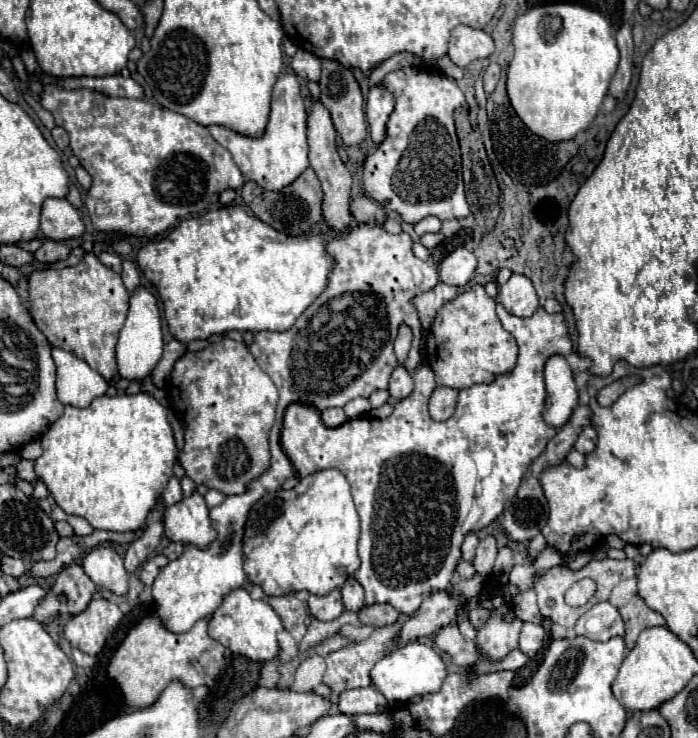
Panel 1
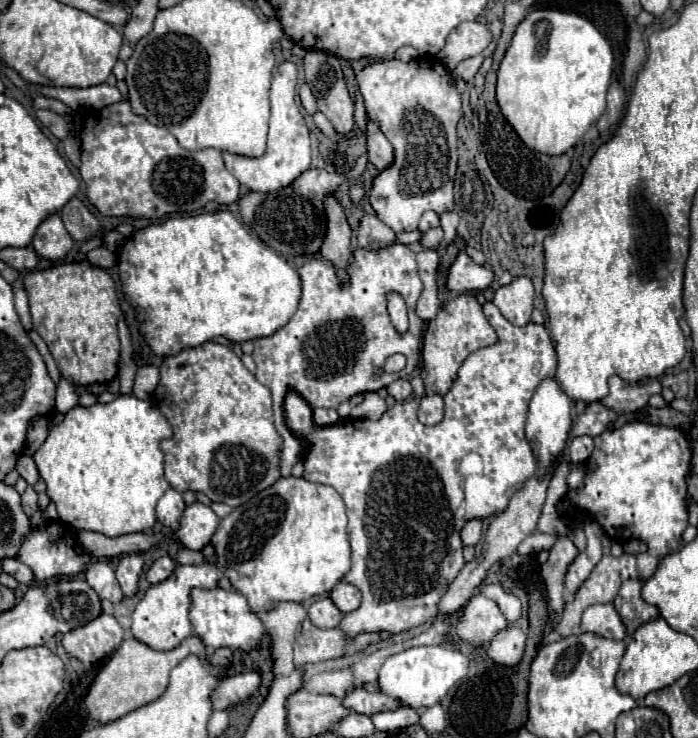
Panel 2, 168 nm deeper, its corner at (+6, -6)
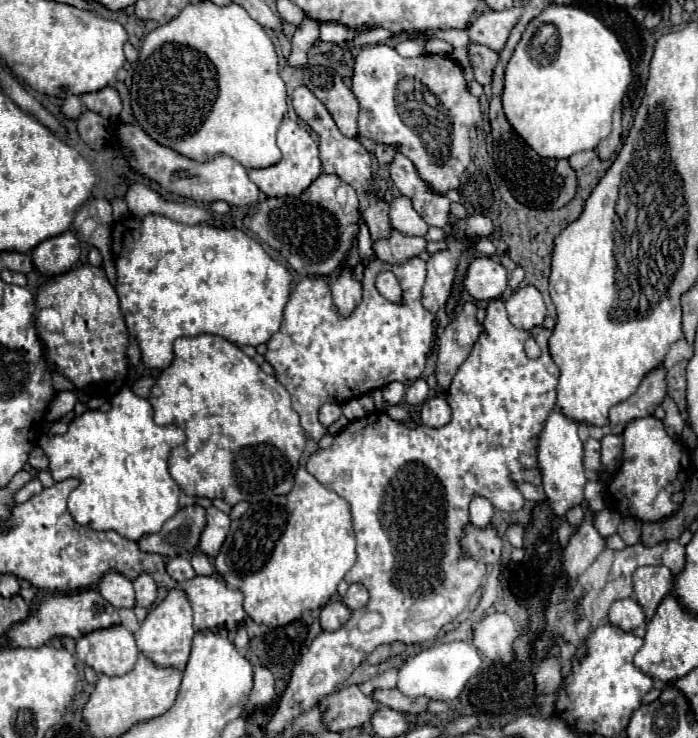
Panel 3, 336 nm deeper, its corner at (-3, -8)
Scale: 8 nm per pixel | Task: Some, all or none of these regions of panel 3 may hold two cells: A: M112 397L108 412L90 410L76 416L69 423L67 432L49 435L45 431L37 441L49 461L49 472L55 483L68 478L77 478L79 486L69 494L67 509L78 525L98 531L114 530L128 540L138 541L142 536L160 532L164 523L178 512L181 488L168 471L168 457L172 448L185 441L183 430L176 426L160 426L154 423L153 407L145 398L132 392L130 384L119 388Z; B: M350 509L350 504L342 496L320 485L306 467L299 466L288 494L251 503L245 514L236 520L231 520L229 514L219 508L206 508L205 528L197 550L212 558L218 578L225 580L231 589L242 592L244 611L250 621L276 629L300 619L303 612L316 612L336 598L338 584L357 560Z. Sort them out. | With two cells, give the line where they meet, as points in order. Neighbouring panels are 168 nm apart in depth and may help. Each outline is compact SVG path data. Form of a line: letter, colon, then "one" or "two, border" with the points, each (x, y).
A: one
B: two, border (231, 520), (219, 551), (212, 558)

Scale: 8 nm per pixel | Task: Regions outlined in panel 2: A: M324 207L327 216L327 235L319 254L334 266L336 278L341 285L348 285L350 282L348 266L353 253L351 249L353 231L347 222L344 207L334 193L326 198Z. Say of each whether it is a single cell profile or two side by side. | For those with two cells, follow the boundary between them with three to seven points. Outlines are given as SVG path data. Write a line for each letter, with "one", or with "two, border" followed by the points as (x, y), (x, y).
A: one

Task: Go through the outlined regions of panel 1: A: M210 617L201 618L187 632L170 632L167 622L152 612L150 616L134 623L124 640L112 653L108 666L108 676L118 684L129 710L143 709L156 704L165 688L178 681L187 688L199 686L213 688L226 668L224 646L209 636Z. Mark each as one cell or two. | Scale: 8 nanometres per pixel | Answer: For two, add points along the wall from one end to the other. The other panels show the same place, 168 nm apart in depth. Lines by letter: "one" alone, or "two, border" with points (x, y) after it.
A: one

